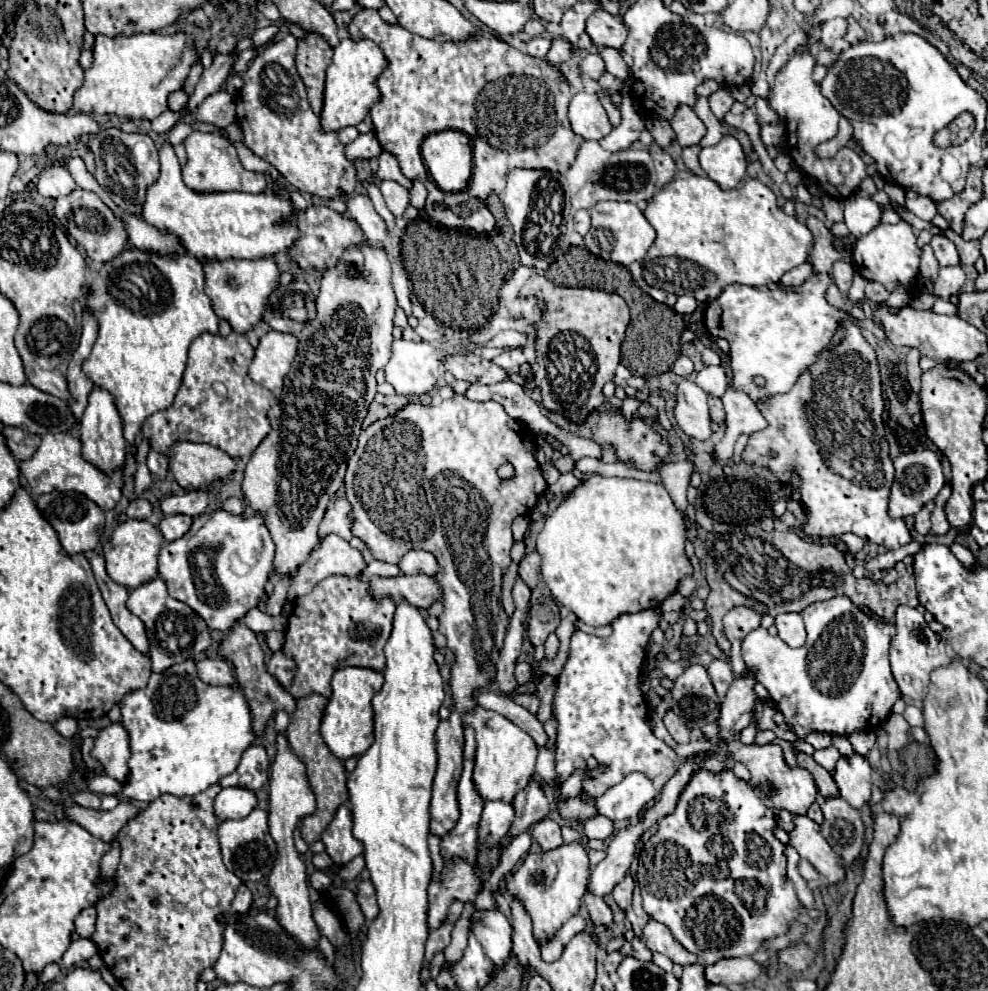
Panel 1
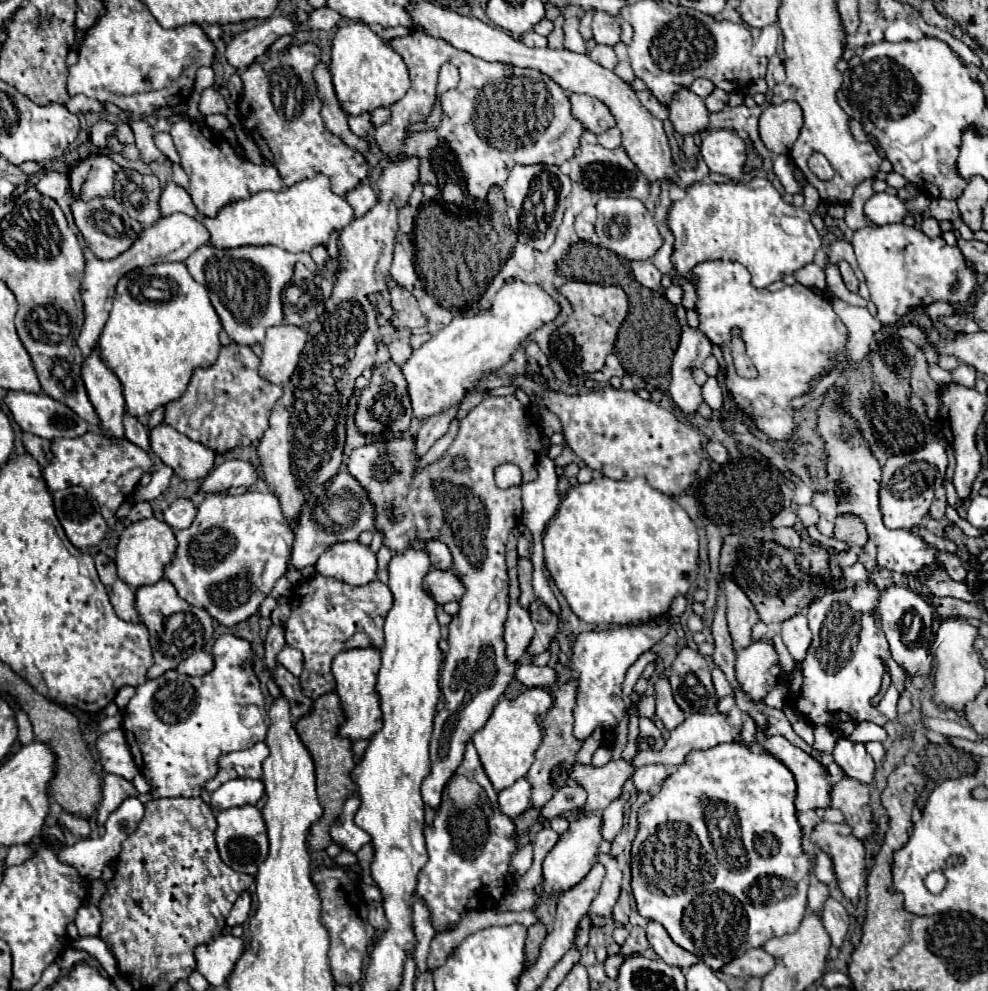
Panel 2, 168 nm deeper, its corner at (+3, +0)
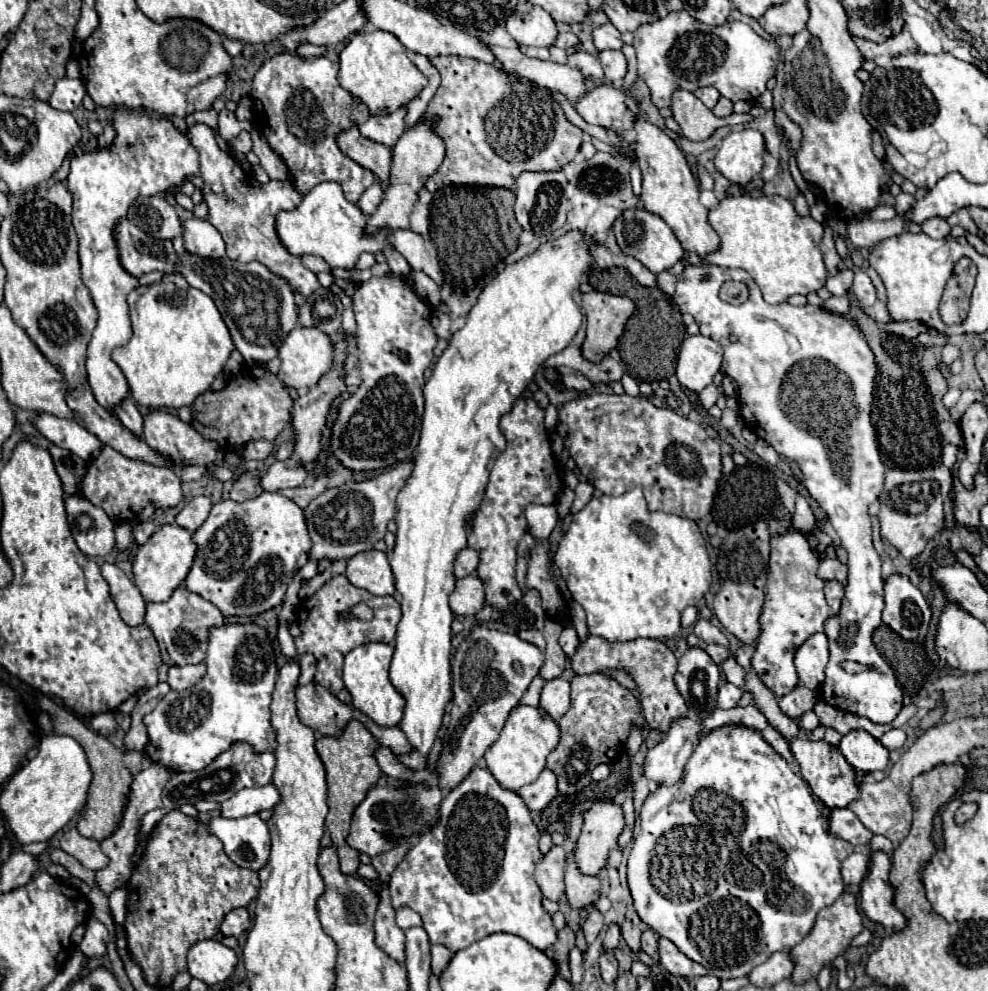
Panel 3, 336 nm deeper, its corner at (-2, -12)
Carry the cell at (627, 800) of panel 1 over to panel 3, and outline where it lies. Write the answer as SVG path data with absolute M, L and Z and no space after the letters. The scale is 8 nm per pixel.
M686 717L672 721L664 741L648 749L644 759L644 777L656 785L674 785L682 779L682 769L698 741L700 723Z

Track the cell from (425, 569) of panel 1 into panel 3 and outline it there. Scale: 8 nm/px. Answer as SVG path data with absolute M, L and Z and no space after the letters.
M462 549L456 553L456 559L454 559L454 577L460 579L460 577L468 577L476 571L476 565L478 565L478 553L474 549Z

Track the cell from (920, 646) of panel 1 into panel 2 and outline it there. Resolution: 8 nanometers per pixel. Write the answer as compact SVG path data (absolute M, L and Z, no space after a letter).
M889 585L883 589L879 597L879 615L883 633L891 645L893 659L905 669L905 673L913 679L917 687L925 687L929 673L931 673L931 655L929 655L929 641L931 641L931 621L933 621L933 607L923 595L913 593L905 585Z

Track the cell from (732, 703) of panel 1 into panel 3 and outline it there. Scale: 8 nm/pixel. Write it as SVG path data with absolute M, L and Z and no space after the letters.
M800 531L786 533L782 537L774 537L772 539L772 549L770 549L770 575L772 575L772 579L768 581L768 587L766 587L766 603L764 603L762 617L760 617L762 633L760 633L760 639L756 643L756 651L752 655L752 669L756 671L760 681L768 689L772 689L772 693L776 697L784 697L798 683L796 669L794 669L794 663L792 663L796 647L802 645L812 633L822 631L824 629L824 621L830 617L830 607L826 605L824 593L822 593L824 581L816 577L816 567L818 567L818 559L812 553L806 537Z

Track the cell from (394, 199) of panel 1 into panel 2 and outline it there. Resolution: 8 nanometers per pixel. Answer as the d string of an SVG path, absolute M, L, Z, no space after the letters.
M405 205L399 211L399 229L407 237L409 243L413 241L413 221L415 221L415 213L413 213L413 209L409 205Z

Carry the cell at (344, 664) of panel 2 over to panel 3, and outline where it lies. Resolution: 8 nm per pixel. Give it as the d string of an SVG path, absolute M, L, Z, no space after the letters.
M366 643L356 649L352 649L344 657L344 687L352 695L352 705L366 717L370 717L380 727L394 727L400 723L400 713L404 709L404 699L396 689L392 689L392 683L388 681L388 665L392 659L392 645L386 643Z

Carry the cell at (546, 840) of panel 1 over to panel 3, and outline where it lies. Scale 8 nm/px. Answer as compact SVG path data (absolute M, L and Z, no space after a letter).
M554 845L536 865L534 875L544 897L558 901L564 895L564 867L566 867L566 849L560 845Z

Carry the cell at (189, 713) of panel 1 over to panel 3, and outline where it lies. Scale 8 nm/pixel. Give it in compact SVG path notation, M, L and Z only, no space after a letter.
M222 625L210 629L208 653L206 653L208 673L194 687L184 691L168 691L154 711L144 715L144 725L148 729L148 743L144 753L152 763L164 765L174 773L188 773L208 767L220 753L228 751L232 743L244 741L252 745L254 753L266 753L276 749L274 731L270 727L270 697L276 681L276 657L266 631L258 625Z

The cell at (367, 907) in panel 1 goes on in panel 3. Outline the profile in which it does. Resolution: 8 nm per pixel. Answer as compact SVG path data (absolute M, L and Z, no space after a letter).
M382 889L380 893L380 905L376 911L374 927L376 927L376 945L402 965L404 963L404 931L396 925L388 889Z

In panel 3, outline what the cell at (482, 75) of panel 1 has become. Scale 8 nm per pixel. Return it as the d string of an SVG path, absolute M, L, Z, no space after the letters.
M432 57L430 63L440 73L440 87L430 99L424 119L434 119L434 133L444 139L446 155L444 163L438 169L442 185L460 185L460 187L504 187L512 189L518 175L524 171L560 171L568 165L578 153L584 131L572 125L560 103L546 91L528 83L520 83L498 67L484 61L468 57Z

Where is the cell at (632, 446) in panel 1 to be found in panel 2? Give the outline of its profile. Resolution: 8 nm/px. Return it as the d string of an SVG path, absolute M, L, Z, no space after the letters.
M513 377L513 387L537 397L539 403L561 419L565 443L589 469L597 469L609 479L625 481L641 475L653 489L673 497L693 487L703 457L701 435L671 409L665 409L651 399L641 399L635 391L613 389L609 385L581 395L565 395L547 389L529 377Z

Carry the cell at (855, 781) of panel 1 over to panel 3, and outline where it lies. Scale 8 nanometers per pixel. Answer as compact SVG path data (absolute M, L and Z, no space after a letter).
M852 731L844 735L838 749L856 771L884 771L888 765L888 749L866 731Z

